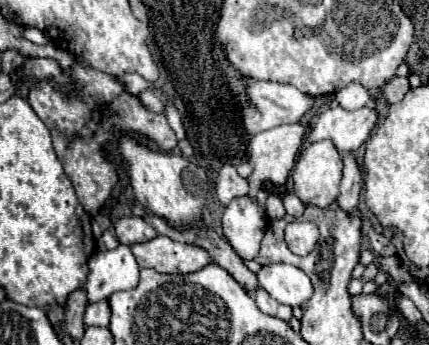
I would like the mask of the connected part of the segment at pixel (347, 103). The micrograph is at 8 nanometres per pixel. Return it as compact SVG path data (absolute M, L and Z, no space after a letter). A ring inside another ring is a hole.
M350 83L348 87L340 89L334 99L340 103L342 109L346 111L354 111L354 109L360 109L364 107L368 101L370 101L370 91L366 91L362 85L358 83Z

